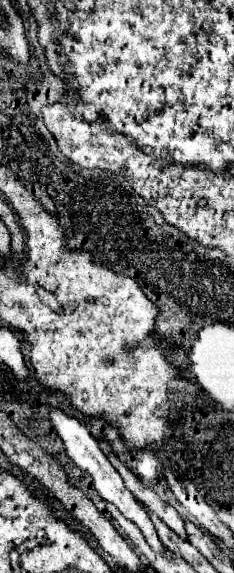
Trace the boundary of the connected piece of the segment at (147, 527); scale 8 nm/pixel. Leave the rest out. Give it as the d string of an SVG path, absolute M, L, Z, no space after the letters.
M50 409L50 423L52 423L54 431L58 433L58 437L64 441L66 455L72 459L72 463L74 463L76 467L80 467L82 471L86 471L86 473L92 477L94 489L96 489L106 501L114 503L126 519L134 521L134 523L140 527L140 531L144 533L144 537L146 537L146 541L152 545L152 549L162 551L162 543L160 543L160 539L158 539L158 535L156 535L156 529L154 529L152 521L150 521L148 515L140 509L140 505L138 505L138 501L134 499L134 495L124 487L122 477L114 471L114 467L110 465L110 461L104 457L104 453L102 453L100 447L98 447L98 441L92 437L92 433L88 431L88 427L86 427L84 423L80 423L76 417L64 413L62 409Z

